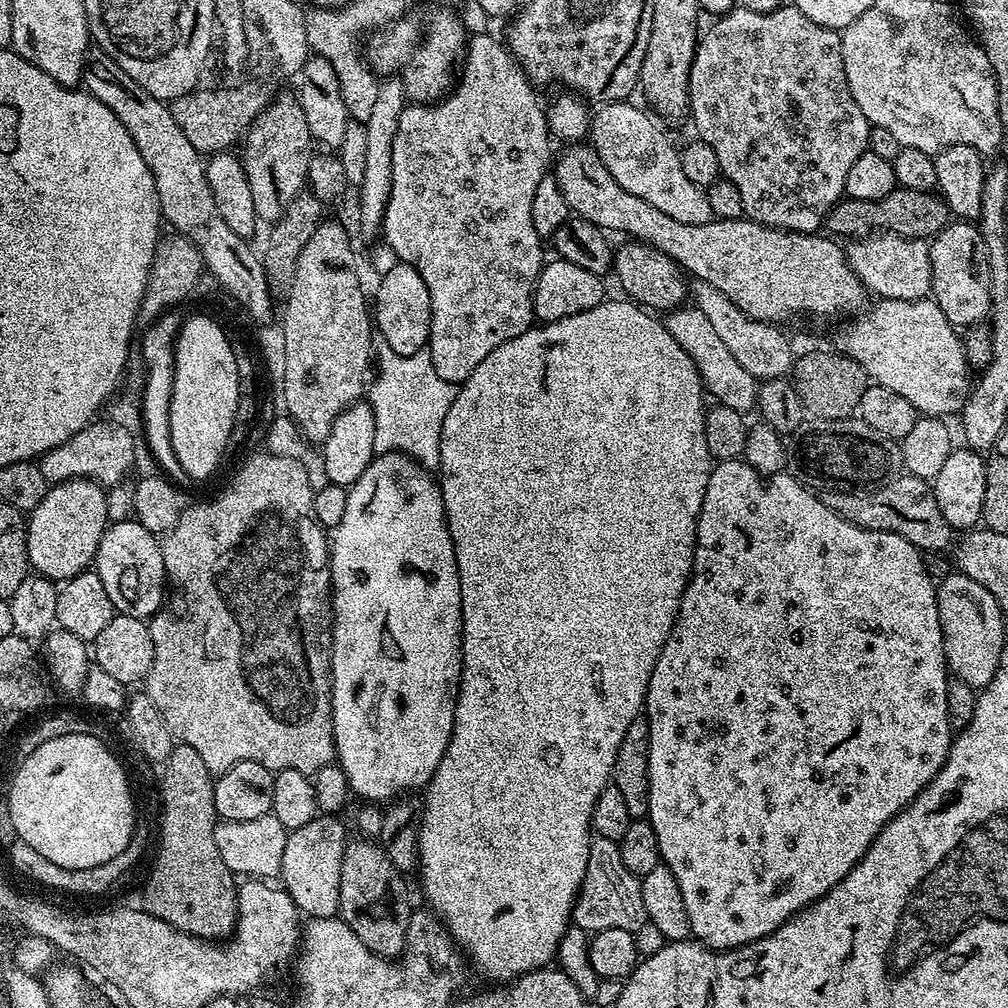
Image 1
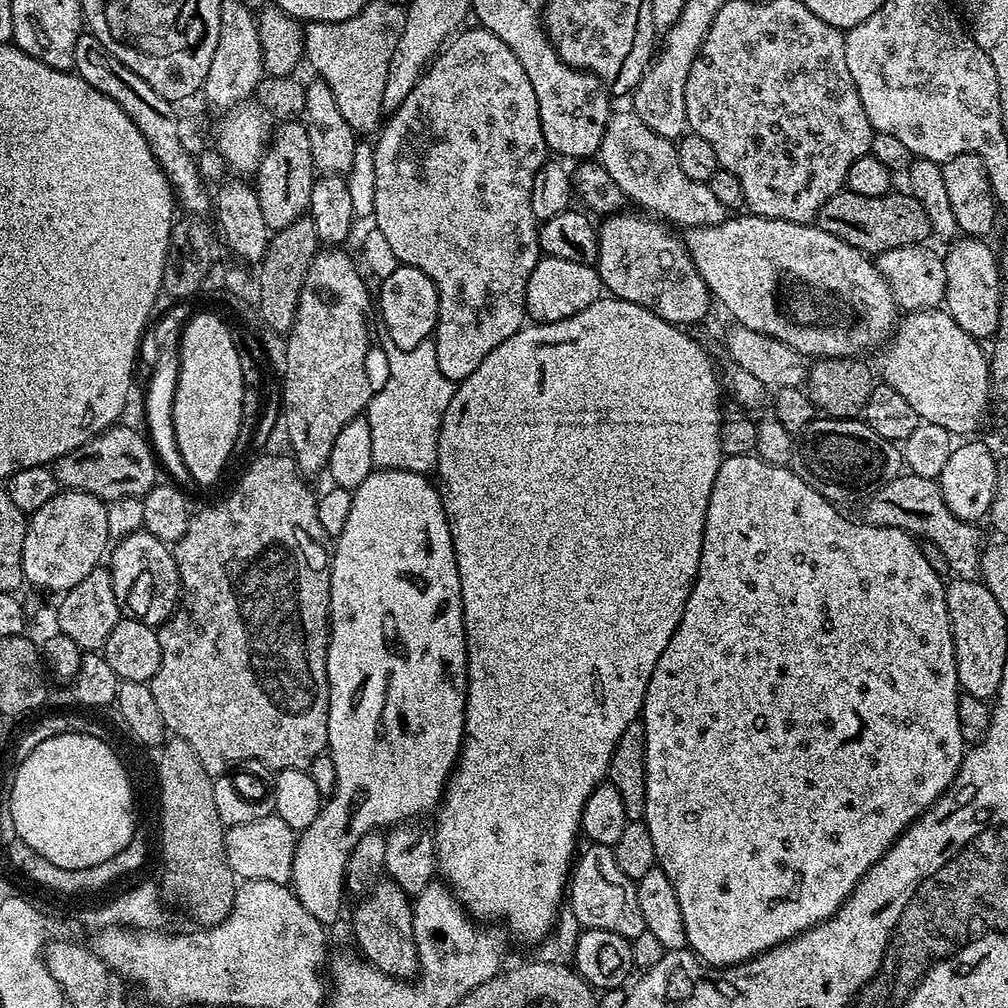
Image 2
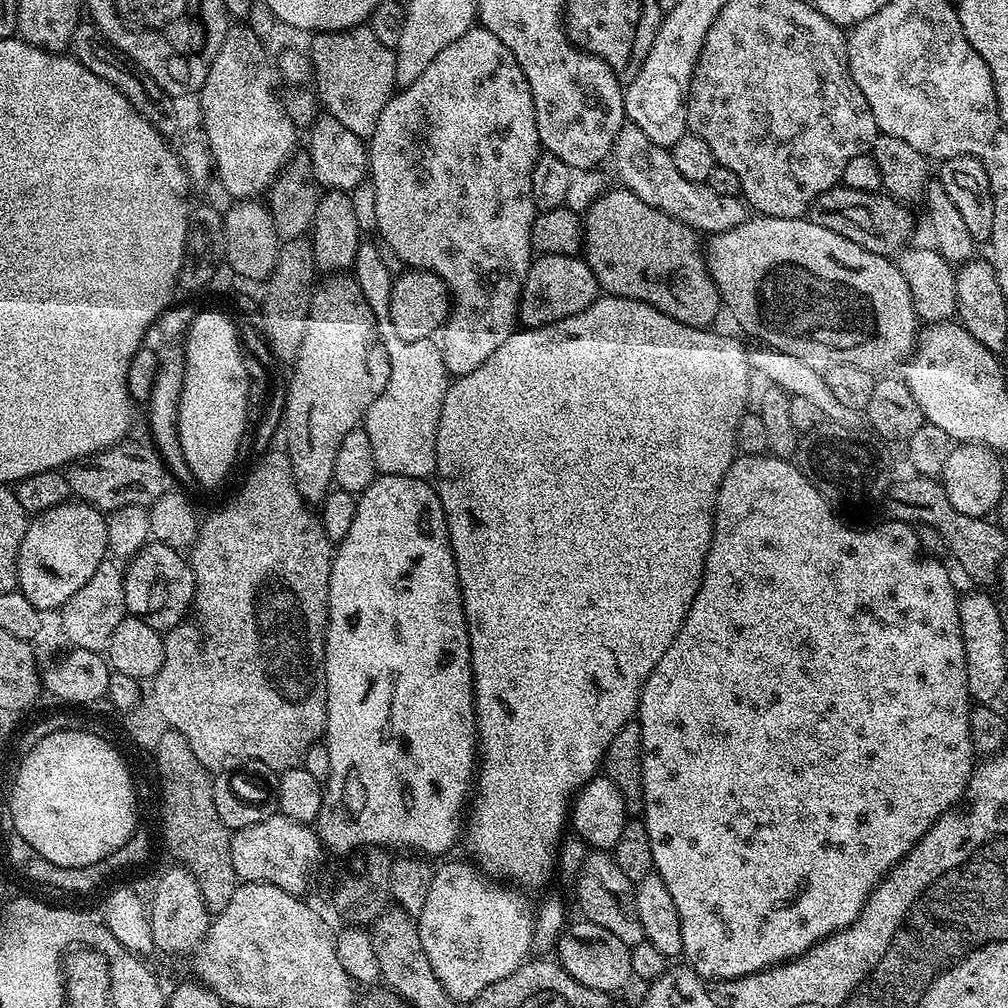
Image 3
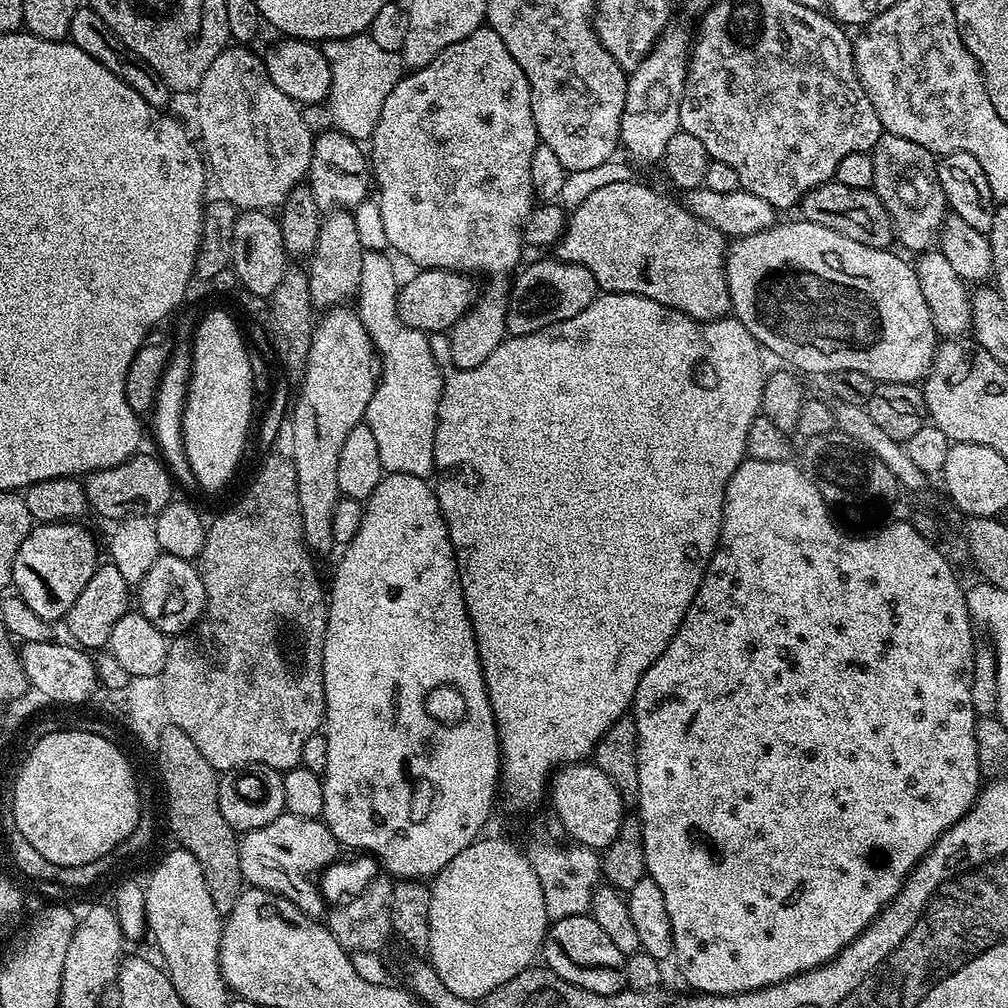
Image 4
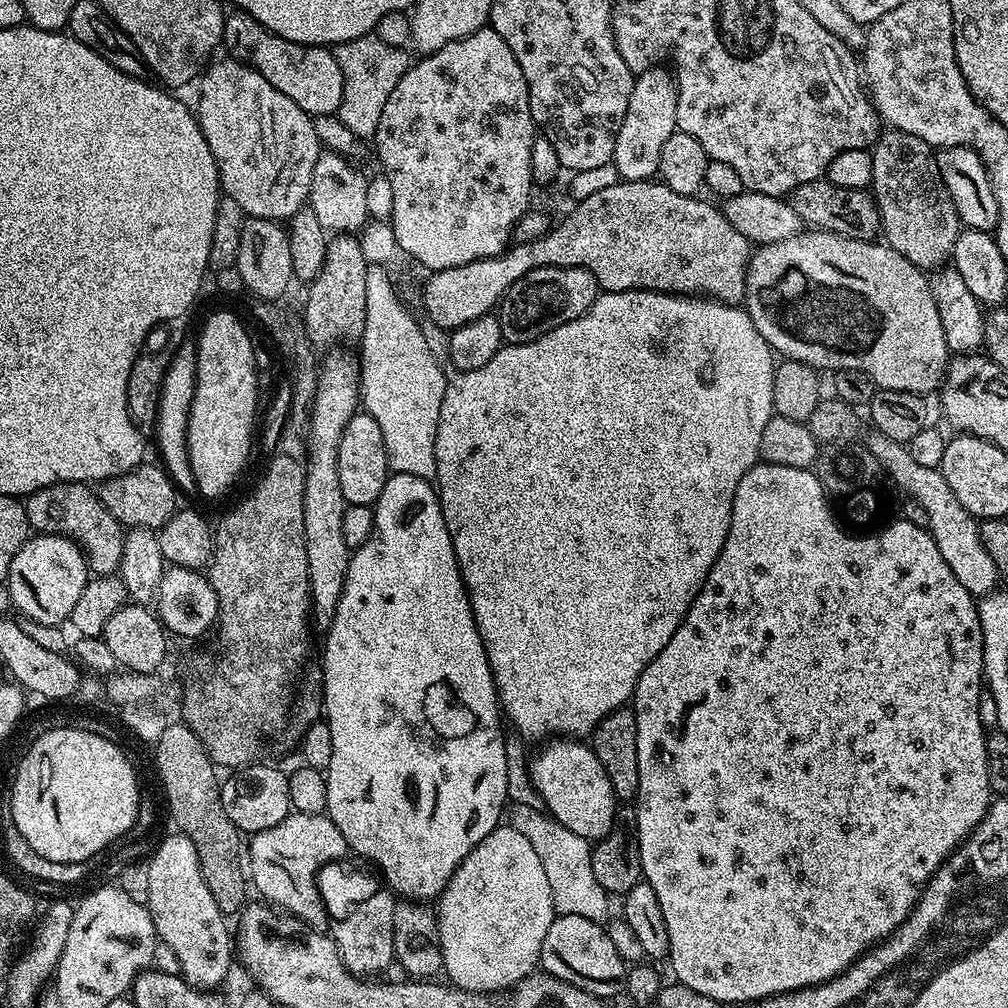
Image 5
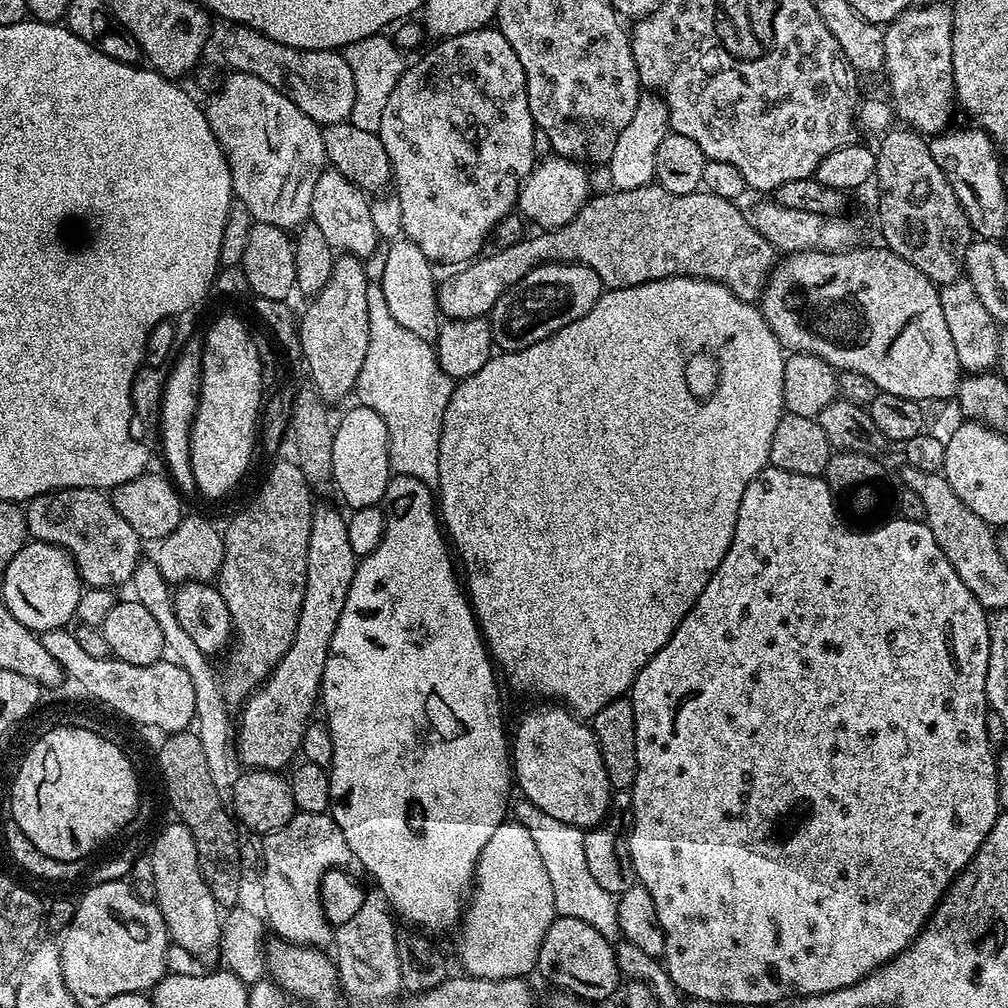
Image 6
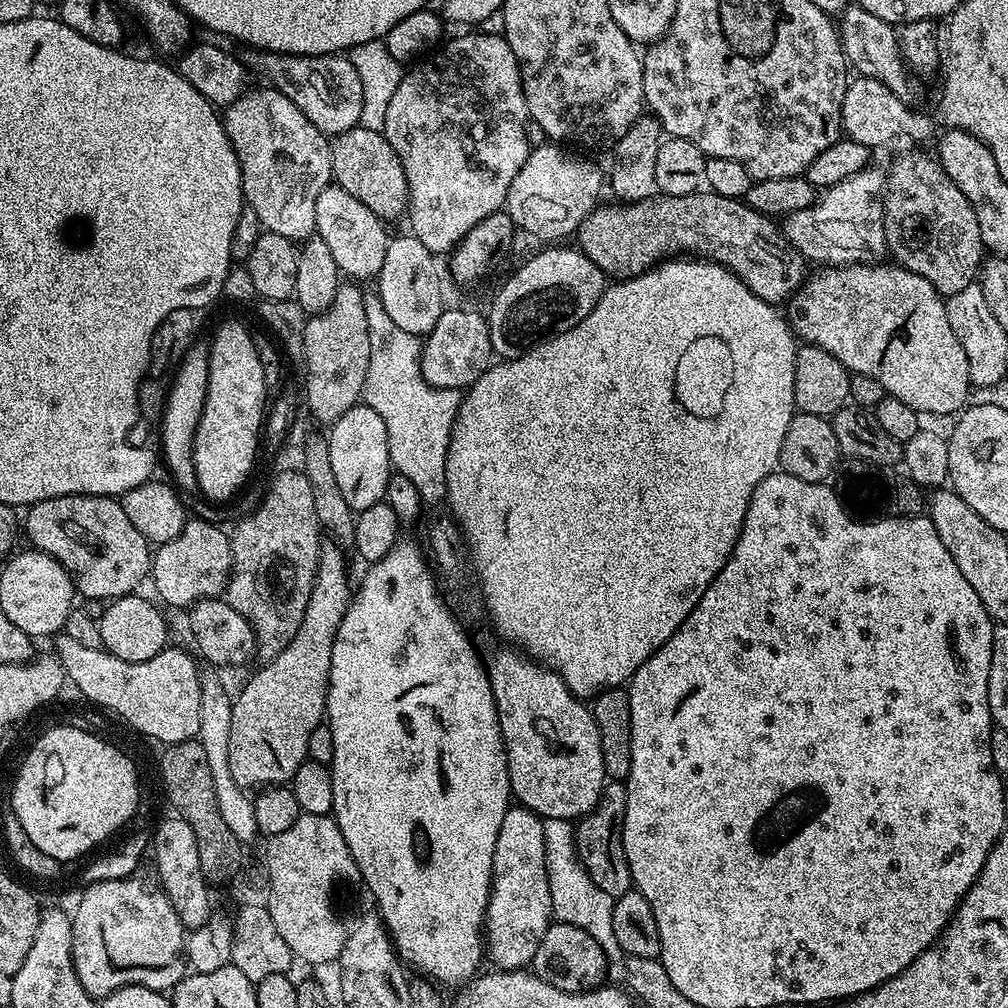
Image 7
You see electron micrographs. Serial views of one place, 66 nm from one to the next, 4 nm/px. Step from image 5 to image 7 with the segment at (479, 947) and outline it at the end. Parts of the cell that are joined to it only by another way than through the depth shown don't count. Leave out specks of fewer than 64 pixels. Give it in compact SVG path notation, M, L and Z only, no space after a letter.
M523 806L509 807L506 818L502 818L502 830L498 830L498 842L494 850L492 867L492 893L484 915L486 933L486 956L492 959L497 969L524 970L529 967L554 917L550 906L550 882L546 874L546 846L544 845L544 820Z

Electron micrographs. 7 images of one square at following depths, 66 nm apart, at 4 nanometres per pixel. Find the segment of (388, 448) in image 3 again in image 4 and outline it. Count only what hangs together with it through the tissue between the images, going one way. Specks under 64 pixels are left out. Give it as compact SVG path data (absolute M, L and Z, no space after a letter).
M364 251L362 282L358 282L354 297L354 307L378 353L379 380L364 420L378 441L378 458L382 458L385 473L397 472L428 478L436 467L434 434L443 378L430 352L429 337L406 326L398 314L396 299L400 284L396 280L396 268L392 265L393 257L384 252Z

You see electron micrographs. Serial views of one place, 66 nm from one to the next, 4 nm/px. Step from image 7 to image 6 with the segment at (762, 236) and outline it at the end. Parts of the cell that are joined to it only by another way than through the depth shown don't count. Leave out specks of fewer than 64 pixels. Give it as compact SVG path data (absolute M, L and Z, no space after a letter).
M655 182L639 186L638 189L609 191L589 198L561 228L540 230L536 232L537 236L525 235L517 244L500 248L496 252L489 251L457 267L453 271L456 273L445 284L443 282L437 287L439 315L449 321L487 317L508 288L515 286L522 278L526 278L526 274L530 274L530 270L542 264L581 264L598 274L605 289L629 288L667 276L693 276L699 280L725 284L739 300L759 301L764 283L778 263L778 250L766 242L758 230L754 230L751 219L739 208L739 203L718 198L718 194L703 190L690 194L670 194L670 190Z

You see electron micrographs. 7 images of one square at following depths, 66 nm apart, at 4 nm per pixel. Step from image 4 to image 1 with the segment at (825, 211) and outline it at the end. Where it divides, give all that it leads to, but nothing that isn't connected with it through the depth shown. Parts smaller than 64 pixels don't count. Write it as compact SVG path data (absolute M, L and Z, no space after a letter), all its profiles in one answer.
M898 186L890 194L886 194L886 198L874 202L840 199L828 212L826 228L836 238L863 238L881 231L893 232L907 240L927 241L948 227L949 223L948 206L935 191L923 192Z

